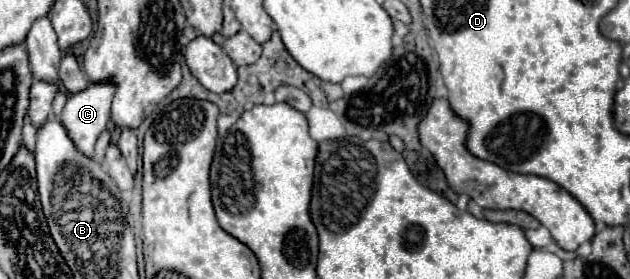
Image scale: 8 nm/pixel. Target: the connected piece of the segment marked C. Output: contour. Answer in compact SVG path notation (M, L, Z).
M112 80L90 82L84 90L70 94L62 110L62 124L70 132L70 138L86 156L94 156L94 142L108 128L110 104L116 92Z

